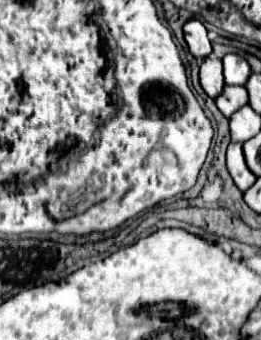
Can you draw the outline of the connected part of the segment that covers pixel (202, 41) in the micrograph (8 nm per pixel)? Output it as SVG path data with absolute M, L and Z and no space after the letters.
M190 19L190 21L184 23L182 31L184 31L184 41L186 41L190 53L192 53L198 61L204 59L204 57L208 57L208 55L212 53L212 45L210 45L210 41L208 41L208 37L206 37L206 27L204 27L202 21Z

